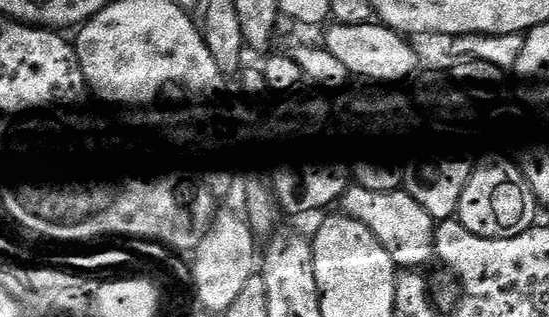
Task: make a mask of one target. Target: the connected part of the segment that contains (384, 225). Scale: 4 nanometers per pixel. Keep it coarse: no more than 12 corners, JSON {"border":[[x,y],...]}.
{"border":[[348,187],[342,215],[369,226],[396,266],[433,260],[435,225],[406,190]]}

